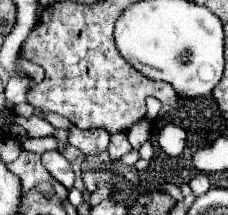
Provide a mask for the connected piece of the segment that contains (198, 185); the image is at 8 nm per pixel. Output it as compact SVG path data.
M197 173L195 177L191 177L191 181L189 181L189 187L191 187L191 191L193 191L195 195L201 195L201 193L205 193L205 191L209 191L209 189L211 189L211 183L209 183L207 175L203 175L203 173Z

